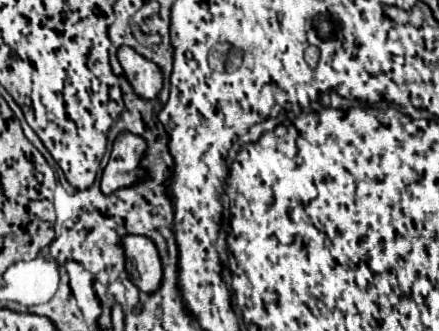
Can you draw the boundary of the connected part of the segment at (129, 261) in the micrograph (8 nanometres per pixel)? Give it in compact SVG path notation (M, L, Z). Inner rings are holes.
M125 235L121 247L125 251L125 271L129 279L143 293L153 293L161 285L163 275L155 243L143 235Z

